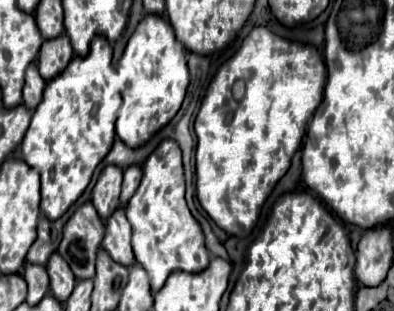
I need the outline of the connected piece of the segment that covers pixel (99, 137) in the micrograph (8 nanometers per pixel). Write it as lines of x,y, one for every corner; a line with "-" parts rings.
97,34
87,56
75,56
61,74
47,82
43,100
35,108
31,124
21,142
23,160
41,174
41,210
49,220
57,220
61,214
65,214
67,208
83,194
93,176
93,170
105,158
115,140
115,120
121,106
121,94
111,58
113,48
109,46
109,40

